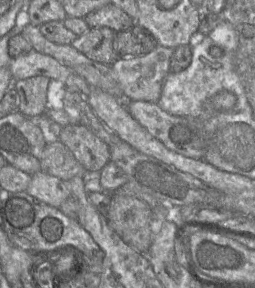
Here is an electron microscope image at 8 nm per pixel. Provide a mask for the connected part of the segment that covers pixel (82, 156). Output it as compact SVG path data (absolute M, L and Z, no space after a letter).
M82 124L62 127L59 141L71 151L88 174L98 174L110 161L109 146Z

